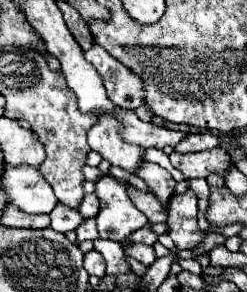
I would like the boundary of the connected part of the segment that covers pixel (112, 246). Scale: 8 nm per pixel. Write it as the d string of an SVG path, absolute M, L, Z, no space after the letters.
M95 239L95 249L103 255L103 259L107 263L107 275L121 275L121 273L129 271L127 263L125 263L125 251L119 241Z

